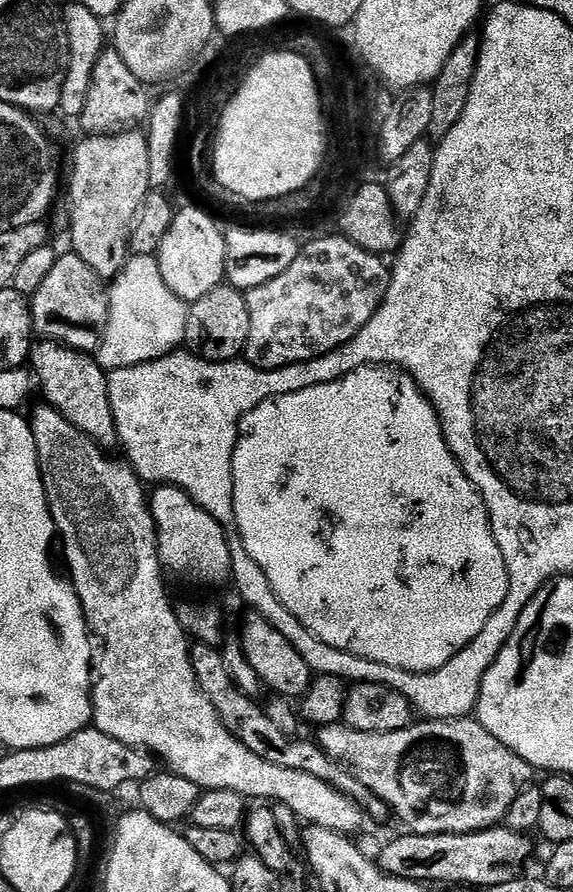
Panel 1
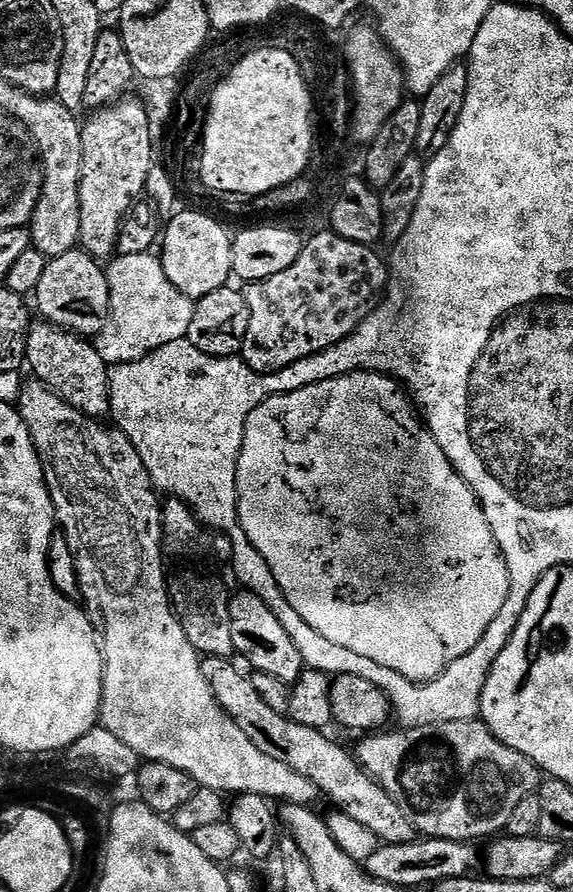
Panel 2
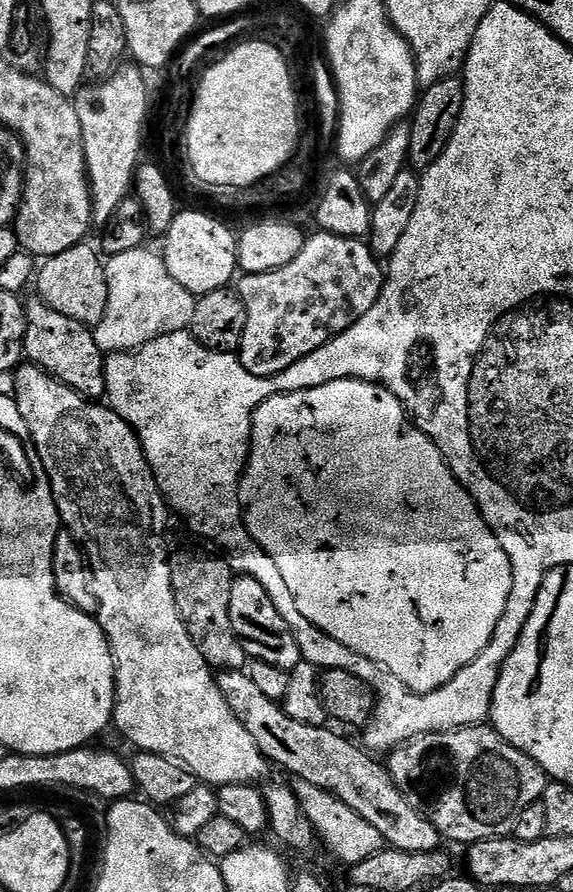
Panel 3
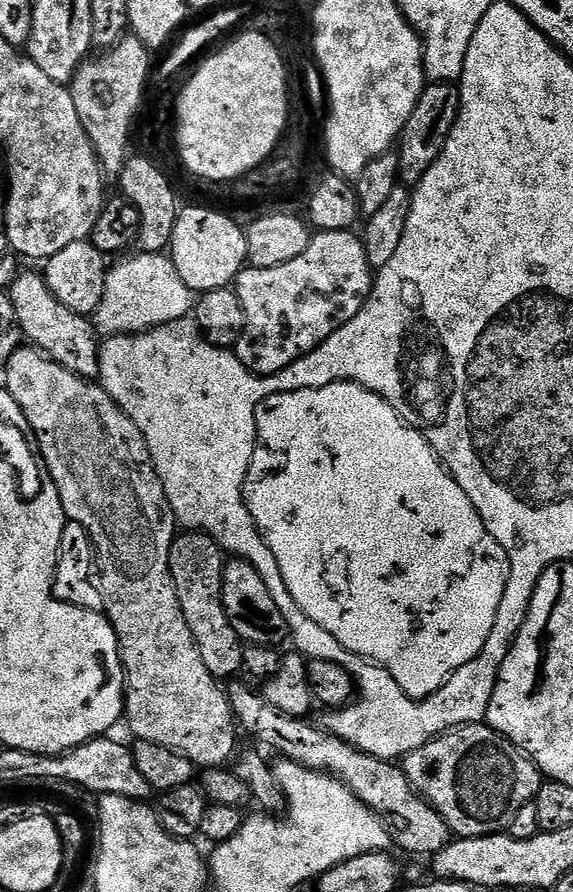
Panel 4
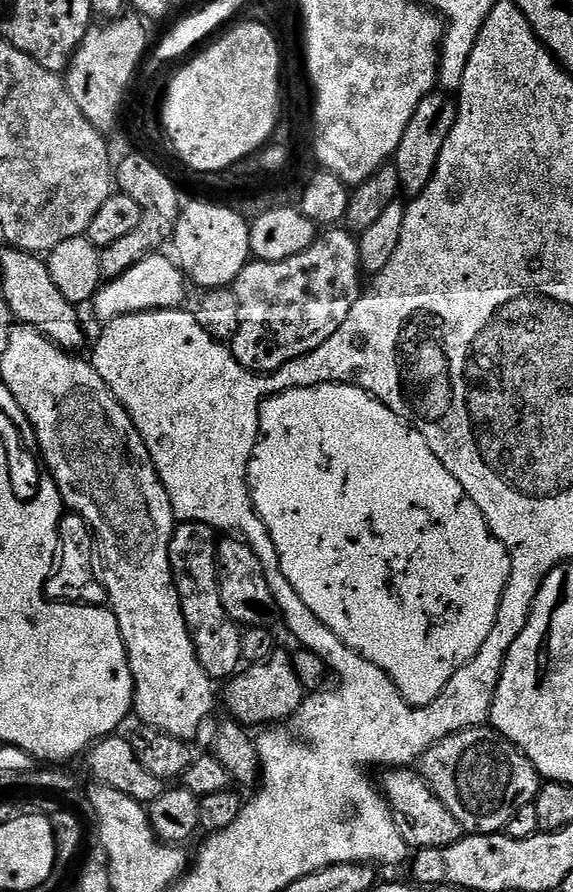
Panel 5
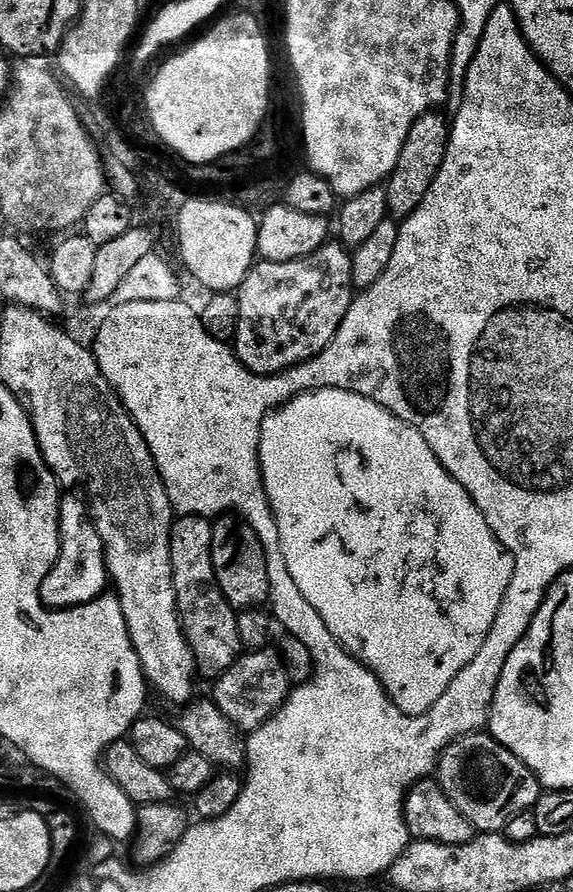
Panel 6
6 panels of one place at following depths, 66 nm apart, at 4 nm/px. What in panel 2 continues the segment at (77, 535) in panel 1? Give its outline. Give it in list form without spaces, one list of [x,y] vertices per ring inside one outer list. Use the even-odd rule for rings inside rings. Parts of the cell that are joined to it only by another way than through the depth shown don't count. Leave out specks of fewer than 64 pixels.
[[[35,378],[23,381],[18,411],[30,430],[30,438],[34,442],[36,453],[42,462],[44,481],[48,487],[52,504],[56,508],[56,523],[59,531],[62,536],[64,532],[64,540],[68,543],[69,550],[72,551],[73,562],[76,563],[76,580],[80,583],[81,594],[84,595],[83,607],[102,641],[104,681],[102,682],[99,719],[102,727],[110,730],[110,734],[114,734],[114,738],[122,738],[122,742],[126,742],[126,746],[130,746],[130,750],[137,752],[145,761],[162,762],[166,766],[174,766],[178,770],[190,774],[190,778],[194,778],[199,787],[209,788],[221,794],[258,794],[269,802],[315,805],[318,793],[314,782],[310,782],[310,778],[302,778],[302,774],[298,774],[298,770],[290,770],[290,766],[262,754],[262,750],[258,750],[258,746],[254,746],[254,742],[250,742],[250,738],[246,738],[246,734],[238,727],[238,722],[234,718],[230,718],[230,714],[226,714],[224,707],[214,698],[214,694],[210,690],[210,682],[206,682],[204,677],[202,657],[199,652],[194,650],[194,646],[190,646],[190,642],[180,625],[180,620],[176,617],[176,609],[172,607],[170,580],[164,577],[166,553],[163,545],[162,500],[156,489],[152,487],[150,474],[146,470],[142,458],[138,458],[138,450],[130,442],[130,438],[126,438],[126,434],[119,428],[115,426],[107,428],[104,422],[99,419],[74,410],[74,406],[70,406],[62,398],[58,398],[58,394],[51,392],[42,381]]]

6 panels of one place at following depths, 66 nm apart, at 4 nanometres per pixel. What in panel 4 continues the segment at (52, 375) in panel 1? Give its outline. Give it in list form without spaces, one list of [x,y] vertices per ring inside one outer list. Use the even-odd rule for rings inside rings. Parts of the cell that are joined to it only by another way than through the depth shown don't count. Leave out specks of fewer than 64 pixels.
[[[21,271],[20,277],[7,289],[8,296],[14,302],[14,314],[18,314],[18,326],[20,327],[23,339],[31,347],[39,348],[45,356],[49,356],[58,366],[70,370],[81,376],[83,380],[95,381],[100,375],[100,346],[95,323],[89,317],[70,310],[70,306],[62,306],[54,294],[50,294],[50,286],[46,286],[43,275],[39,271]]]

